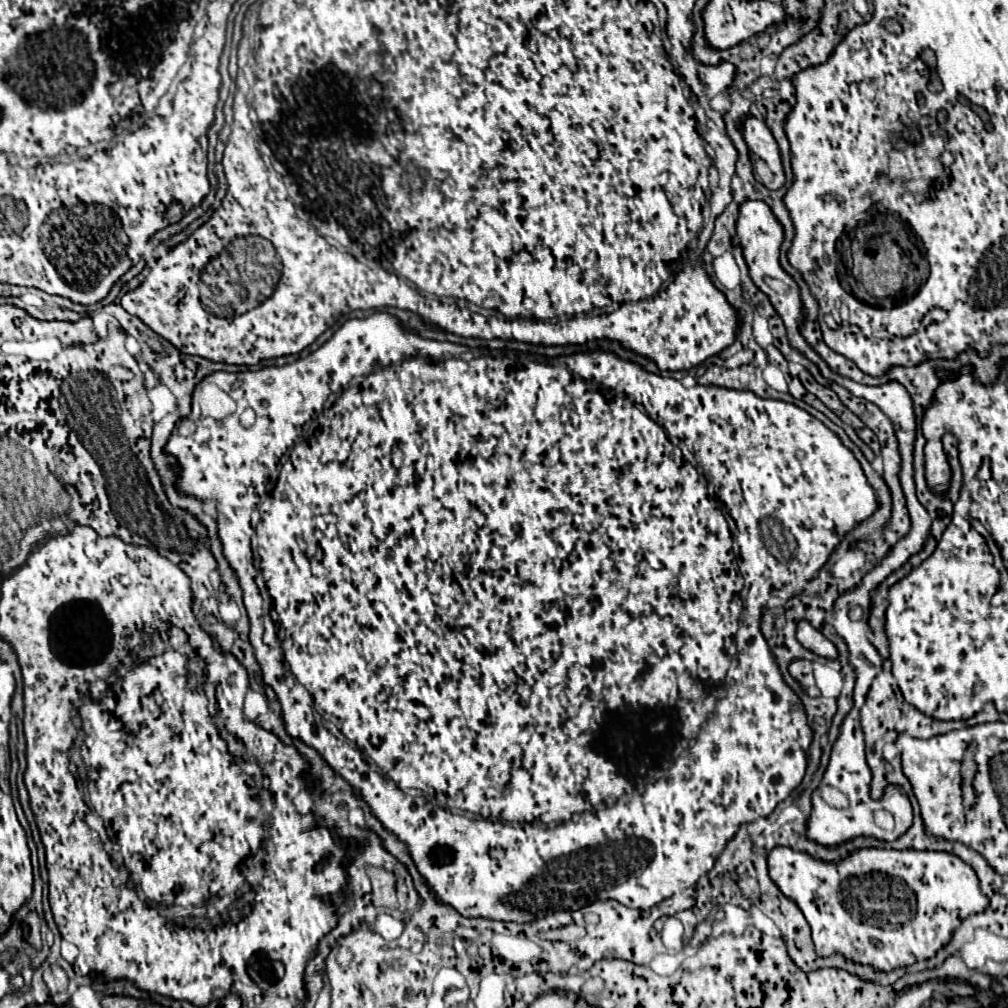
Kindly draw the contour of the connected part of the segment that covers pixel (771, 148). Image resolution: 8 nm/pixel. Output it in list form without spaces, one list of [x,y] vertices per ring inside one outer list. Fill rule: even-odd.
[[[749,117],[743,123],[743,137],[749,145],[749,153],[753,157],[763,159],[769,169],[773,171],[773,181],[767,185],[769,189],[781,189],[785,183],[785,173],[783,173],[783,165],[781,165],[781,153],[777,147],[777,141],[773,139],[769,127],[755,117]]]

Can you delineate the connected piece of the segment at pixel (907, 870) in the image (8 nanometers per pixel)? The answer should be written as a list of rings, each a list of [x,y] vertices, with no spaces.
[[[775,847],[769,853],[769,875],[777,887],[803,911],[807,923],[811,925],[817,957],[839,953],[847,961],[871,965],[885,973],[935,957],[941,947],[949,945],[963,919],[989,907],[987,897],[979,889],[975,871],[965,865],[965,861],[949,853],[915,849],[859,849],[845,861],[829,865],[809,857],[807,853],[793,851],[789,847]]]

